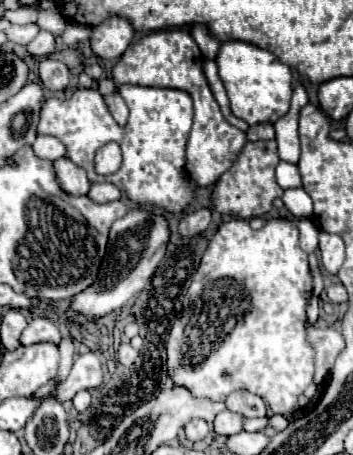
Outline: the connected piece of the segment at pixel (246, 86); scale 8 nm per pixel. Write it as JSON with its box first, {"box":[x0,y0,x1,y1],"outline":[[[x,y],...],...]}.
{"box":[216,42,292,126],"outline":[[[224,42],[220,46],[216,64],[234,116],[242,118],[248,126],[262,122],[274,124],[278,118],[288,114],[292,98],[292,72],[272,52],[246,42]]]}

